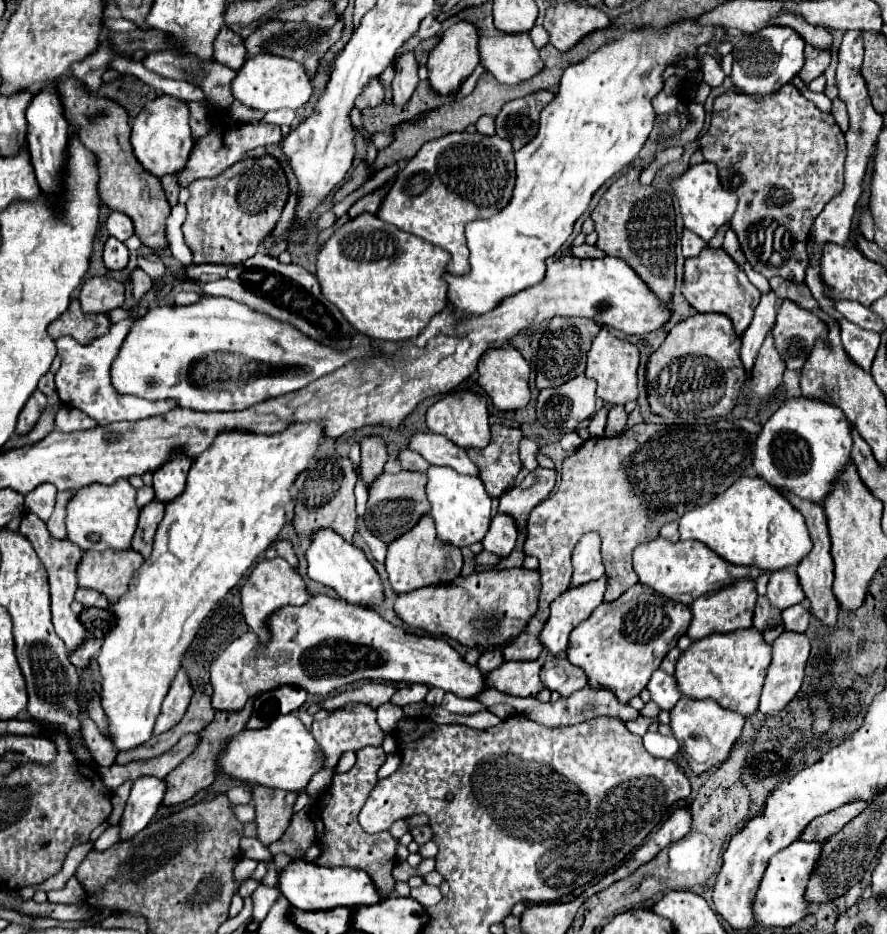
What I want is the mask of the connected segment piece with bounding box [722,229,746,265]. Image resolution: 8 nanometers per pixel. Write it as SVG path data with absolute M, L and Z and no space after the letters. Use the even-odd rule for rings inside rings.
M728 229L726 231L726 237L724 237L724 245L722 245L722 249L738 263L738 265L744 265L746 263L746 259L744 259L744 253L742 253L742 249L740 249L740 245L738 245L738 237L736 237L736 233L732 231L732 229Z

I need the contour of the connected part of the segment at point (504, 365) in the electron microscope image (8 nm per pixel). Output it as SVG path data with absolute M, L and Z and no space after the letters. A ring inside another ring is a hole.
M510 345L486 351L478 363L478 385L490 395L494 407L500 411L516 411L528 405L530 401L528 379L530 379L530 367L526 359L520 355L518 349Z

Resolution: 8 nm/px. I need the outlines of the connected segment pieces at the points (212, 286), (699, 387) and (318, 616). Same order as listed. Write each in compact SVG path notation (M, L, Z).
M256 253L254 257L246 259L240 265L212 265L212 263L190 263L184 267L184 281L196 283L204 295L220 295L244 303L256 311L268 313L274 319L282 319L292 323L308 337L316 339L322 345L330 345L334 349L346 351L350 347L352 335L356 333L354 327L342 317L342 313L320 293L318 279L308 273L306 269L290 263L284 265L278 259Z
M696 313L674 325L646 365L650 411L676 419L680 415L716 419L728 415L740 399L746 371L740 363L740 337L720 313Z
M326 595L312 597L306 605L300 607L282 607L270 619L272 641L264 647L254 633L246 633L234 643L230 643L224 653L210 667L210 681L214 687L212 707L216 711L240 711L248 699L262 693L274 691L282 685L300 687L312 695L330 695L338 687L350 685L360 679L384 679L384 681L404 681L404 683L422 683L426 687L440 687L458 697L474 697L484 691L484 675L476 665L468 665L444 639L436 637L418 637L406 633L400 627L384 621L370 607L356 607L344 599L330 599Z

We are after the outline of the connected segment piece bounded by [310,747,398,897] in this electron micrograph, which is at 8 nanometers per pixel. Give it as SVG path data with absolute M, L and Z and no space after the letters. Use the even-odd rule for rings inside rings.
M364 747L356 751L356 755L358 755L356 765L346 773L334 775L332 785L320 795L318 803L310 809L310 819L316 825L316 843L320 847L320 857L316 859L316 863L324 867L346 865L346 867L364 869L370 875L376 889L380 891L380 895L388 897L396 885L396 879L392 877L392 869L396 865L398 839L384 837L386 833L378 833L378 835L364 833L362 827L358 825L358 813L366 803L370 791L378 783L378 769L384 765L386 753L382 747Z

